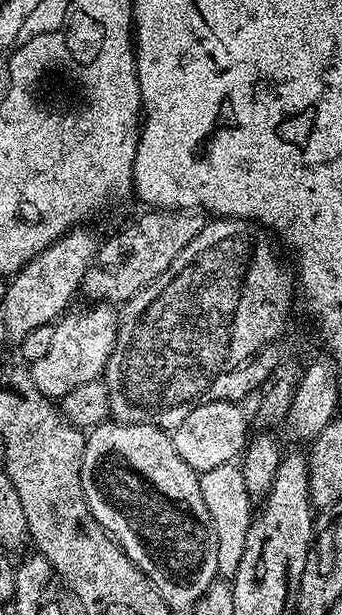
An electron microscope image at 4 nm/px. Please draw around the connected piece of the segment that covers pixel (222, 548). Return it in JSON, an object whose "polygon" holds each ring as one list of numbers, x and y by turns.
{"polygon":[[237,464,212,467,208,471,198,473,198,482,204,507,208,507,208,515,212,518,212,531,216,531,216,563,219,578,232,579,236,575,236,567,240,567,240,555,244,555,244,543,248,539,250,522,256,516,255,504,248,495,244,475]]}

